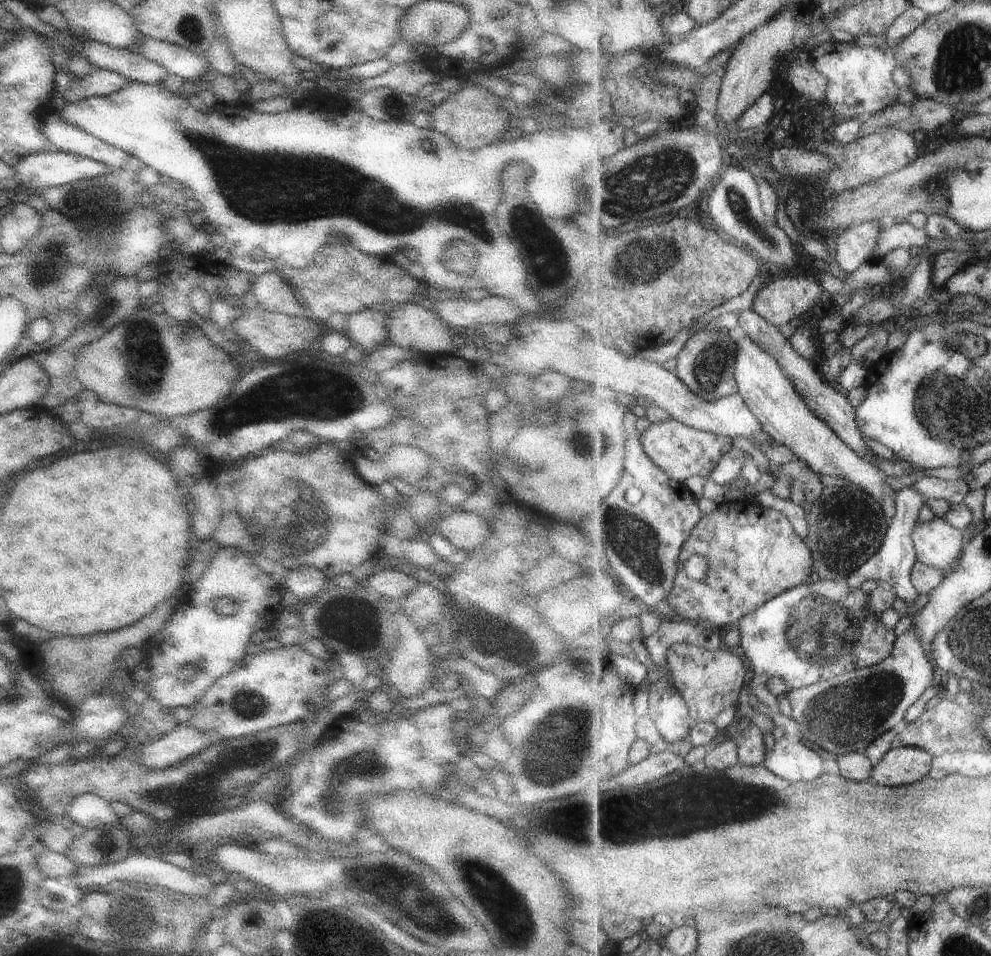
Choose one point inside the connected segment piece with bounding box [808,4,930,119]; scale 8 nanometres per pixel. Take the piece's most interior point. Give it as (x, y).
(860, 79)

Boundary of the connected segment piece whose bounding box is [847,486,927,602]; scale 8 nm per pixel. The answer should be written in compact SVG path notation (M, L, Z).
M910 486L895 493L895 502L896 512L894 517L889 520L890 524L884 536L884 543L873 557L847 577L847 582L851 588L858 589L867 580L888 581L891 586L894 586L900 599L913 602L913 600L917 600L919 592L912 583L912 570L919 560L916 555L912 534L917 528L919 512L923 510L927 499Z

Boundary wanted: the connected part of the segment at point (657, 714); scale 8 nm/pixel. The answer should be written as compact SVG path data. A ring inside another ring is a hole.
M672 676L661 677L649 687L649 710L656 727L669 742L687 740L695 722L692 720L688 703L671 684Z

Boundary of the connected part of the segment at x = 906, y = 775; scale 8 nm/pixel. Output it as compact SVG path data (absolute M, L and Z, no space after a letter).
M916 746L893 747L873 768L871 782L883 786L907 786L931 770L933 755Z

